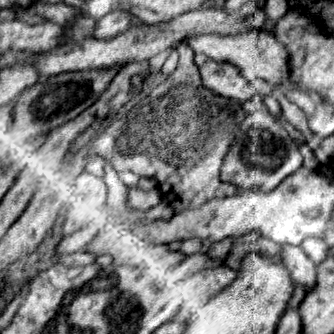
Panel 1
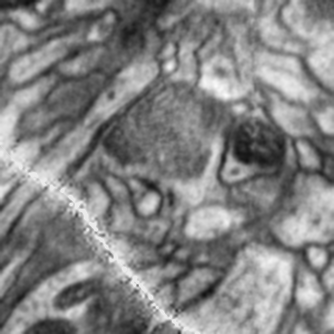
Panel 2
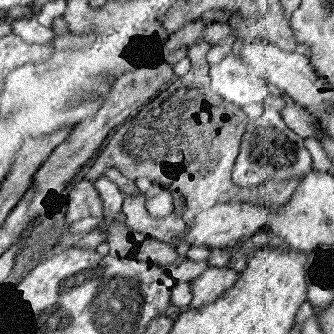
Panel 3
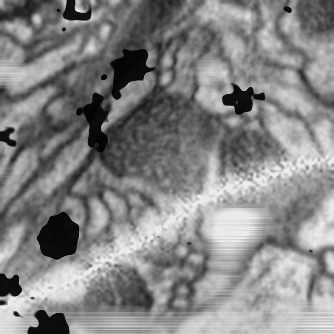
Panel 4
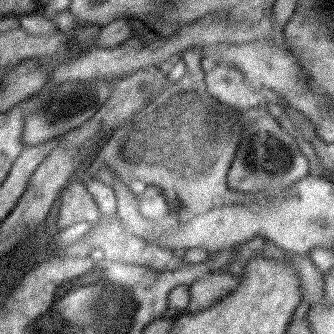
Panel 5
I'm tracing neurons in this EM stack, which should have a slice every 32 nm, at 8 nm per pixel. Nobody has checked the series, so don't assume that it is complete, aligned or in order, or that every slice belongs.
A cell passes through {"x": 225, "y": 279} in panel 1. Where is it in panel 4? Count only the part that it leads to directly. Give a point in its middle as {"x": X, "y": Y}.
{"x": 209, "y": 286}

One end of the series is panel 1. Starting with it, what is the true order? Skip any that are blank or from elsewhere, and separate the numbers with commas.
1, 5, 3, 2, 4

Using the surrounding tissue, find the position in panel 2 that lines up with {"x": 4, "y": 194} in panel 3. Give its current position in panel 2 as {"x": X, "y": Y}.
{"x": 7, "y": 207}

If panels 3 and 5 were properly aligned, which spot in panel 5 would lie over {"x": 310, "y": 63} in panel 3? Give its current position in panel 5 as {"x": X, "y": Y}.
{"x": 305, "y": 68}

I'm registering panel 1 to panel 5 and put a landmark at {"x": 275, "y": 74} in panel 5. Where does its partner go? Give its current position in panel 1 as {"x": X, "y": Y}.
{"x": 269, "y": 67}

